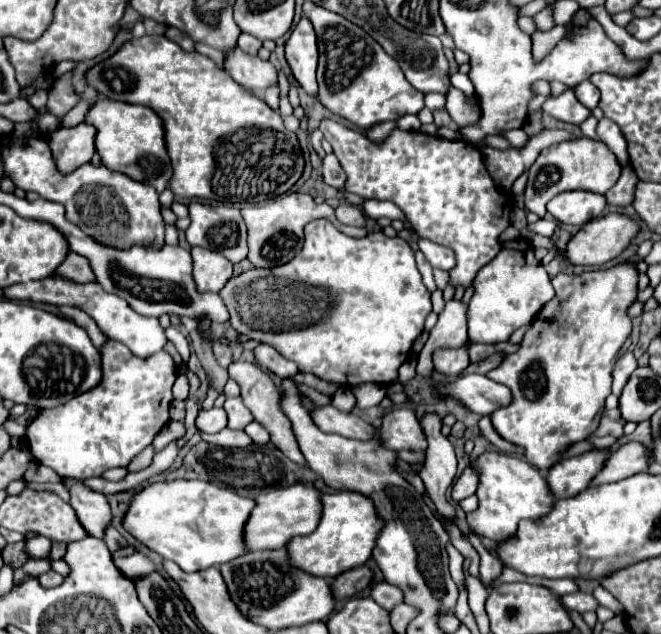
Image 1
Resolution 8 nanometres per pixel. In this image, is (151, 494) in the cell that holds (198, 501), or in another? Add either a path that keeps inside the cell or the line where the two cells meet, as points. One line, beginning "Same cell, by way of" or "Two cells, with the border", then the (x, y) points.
Same cell, by way of (176, 504)

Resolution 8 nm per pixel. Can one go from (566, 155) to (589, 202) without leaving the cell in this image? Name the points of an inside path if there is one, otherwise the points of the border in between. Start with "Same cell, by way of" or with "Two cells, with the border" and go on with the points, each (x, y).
Two cells, with the border (546, 211), (547, 204), (556, 195), (559, 195), (560, 193), (566, 191), (584, 190), (591, 191), (592, 193), (605, 194)

